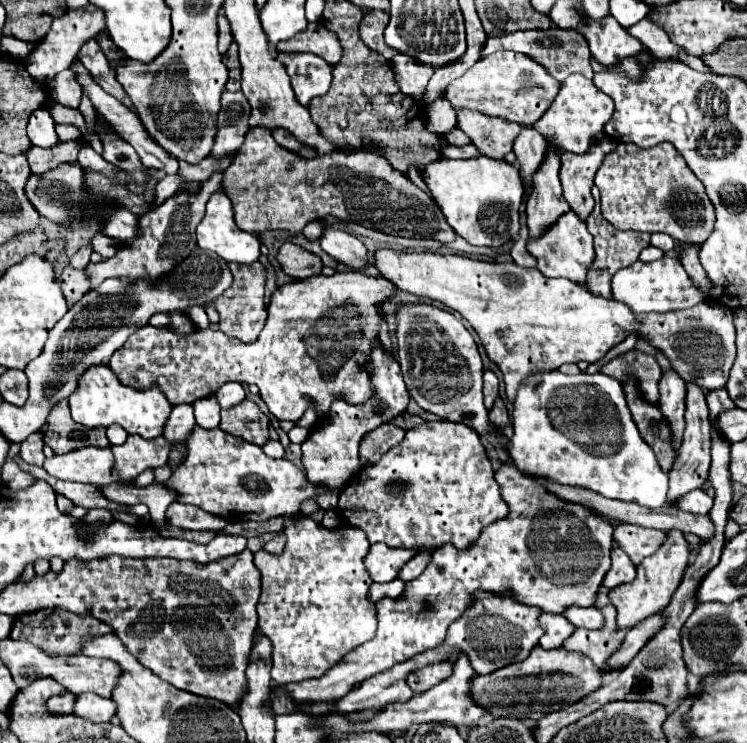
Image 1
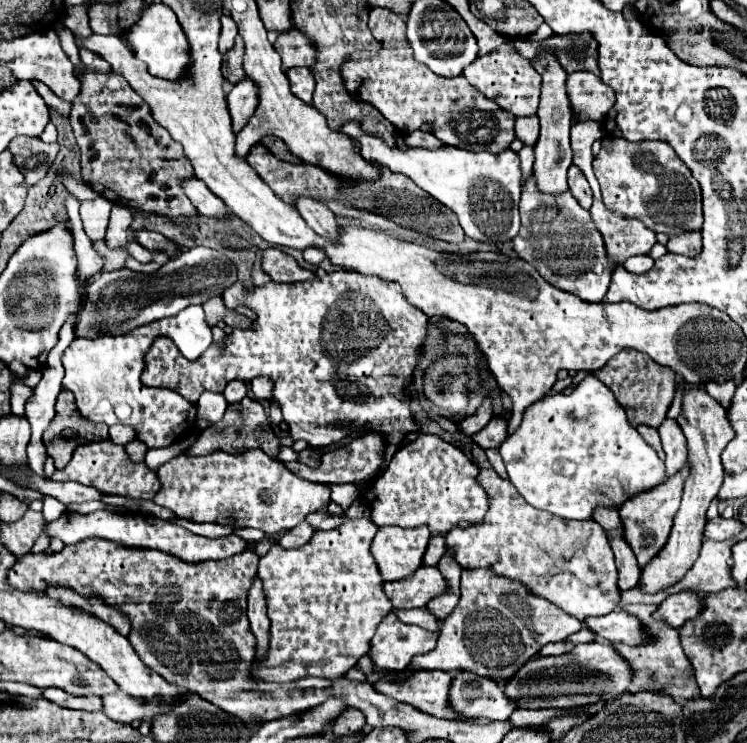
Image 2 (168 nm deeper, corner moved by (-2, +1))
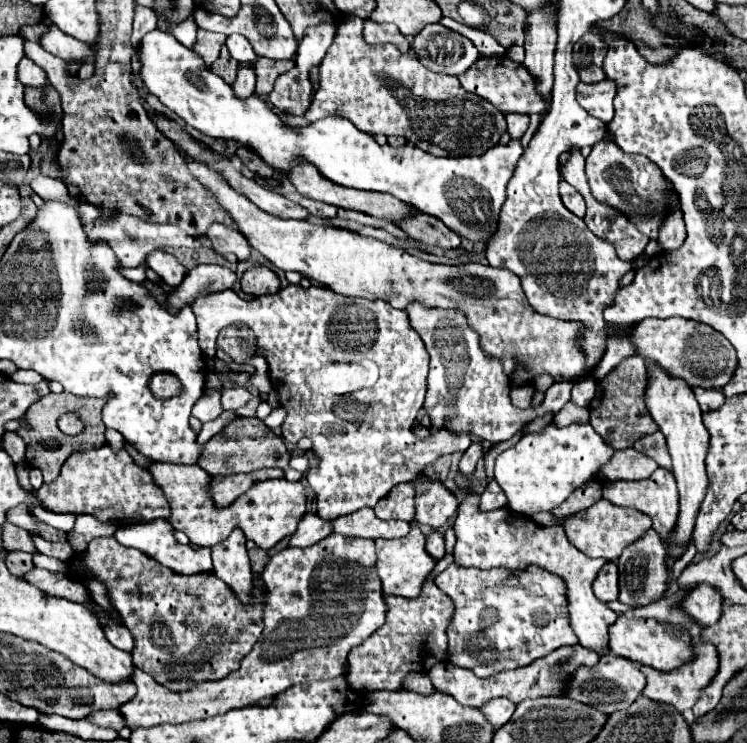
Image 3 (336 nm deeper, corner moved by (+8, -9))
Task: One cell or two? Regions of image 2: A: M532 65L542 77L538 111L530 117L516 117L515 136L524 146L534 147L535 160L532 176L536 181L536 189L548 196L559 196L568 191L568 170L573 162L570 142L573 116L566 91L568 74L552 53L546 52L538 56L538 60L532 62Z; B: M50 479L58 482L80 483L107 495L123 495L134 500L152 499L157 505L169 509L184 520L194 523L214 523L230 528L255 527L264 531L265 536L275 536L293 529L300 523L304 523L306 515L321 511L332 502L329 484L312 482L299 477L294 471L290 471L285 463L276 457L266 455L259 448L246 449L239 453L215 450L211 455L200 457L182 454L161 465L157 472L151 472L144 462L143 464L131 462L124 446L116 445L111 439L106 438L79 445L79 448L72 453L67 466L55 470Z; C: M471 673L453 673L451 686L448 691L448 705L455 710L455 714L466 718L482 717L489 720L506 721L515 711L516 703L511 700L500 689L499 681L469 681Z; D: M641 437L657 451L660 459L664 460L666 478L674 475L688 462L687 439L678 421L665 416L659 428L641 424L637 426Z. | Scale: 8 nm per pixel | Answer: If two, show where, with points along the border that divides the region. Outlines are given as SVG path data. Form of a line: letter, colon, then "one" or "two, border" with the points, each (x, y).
A: two, border (536, 113), (539, 122), (539, 133), (534, 146)
B: two, border (156, 472), (159, 487), (152, 500)
C: one
D: two, border (658, 428), (657, 432), (664, 450), (665, 459)

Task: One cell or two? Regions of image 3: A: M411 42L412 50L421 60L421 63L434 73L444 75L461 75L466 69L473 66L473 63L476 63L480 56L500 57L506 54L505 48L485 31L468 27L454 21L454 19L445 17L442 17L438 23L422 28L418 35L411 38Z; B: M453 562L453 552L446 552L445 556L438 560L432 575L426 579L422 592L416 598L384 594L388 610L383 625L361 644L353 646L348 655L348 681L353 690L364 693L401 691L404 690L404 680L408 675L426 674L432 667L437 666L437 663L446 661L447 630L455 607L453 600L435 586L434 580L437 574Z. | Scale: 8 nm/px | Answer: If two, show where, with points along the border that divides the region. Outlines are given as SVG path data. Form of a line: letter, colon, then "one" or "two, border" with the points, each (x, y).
A: two, border (439, 22), (466, 36), (474, 44), (480, 55)
B: one

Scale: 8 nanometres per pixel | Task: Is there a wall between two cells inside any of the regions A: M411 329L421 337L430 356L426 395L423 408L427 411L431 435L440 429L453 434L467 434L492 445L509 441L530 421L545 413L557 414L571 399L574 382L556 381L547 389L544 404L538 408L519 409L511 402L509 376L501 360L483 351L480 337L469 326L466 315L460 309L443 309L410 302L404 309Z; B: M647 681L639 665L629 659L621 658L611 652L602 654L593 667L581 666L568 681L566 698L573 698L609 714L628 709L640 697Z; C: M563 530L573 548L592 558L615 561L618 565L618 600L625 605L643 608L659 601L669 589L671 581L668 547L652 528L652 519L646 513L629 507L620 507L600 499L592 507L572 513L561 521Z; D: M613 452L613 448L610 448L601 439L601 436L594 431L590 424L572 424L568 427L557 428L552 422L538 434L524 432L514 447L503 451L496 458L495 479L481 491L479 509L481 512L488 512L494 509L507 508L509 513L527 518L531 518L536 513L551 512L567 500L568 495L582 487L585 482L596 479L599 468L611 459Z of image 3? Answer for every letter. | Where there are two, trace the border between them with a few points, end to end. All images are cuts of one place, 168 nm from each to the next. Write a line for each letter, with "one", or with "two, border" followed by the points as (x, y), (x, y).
A: one
B: one
C: two, border (651, 527), (640, 538), (628, 545), (615, 561)
D: two, border (493, 480), (504, 494), (507, 507)

